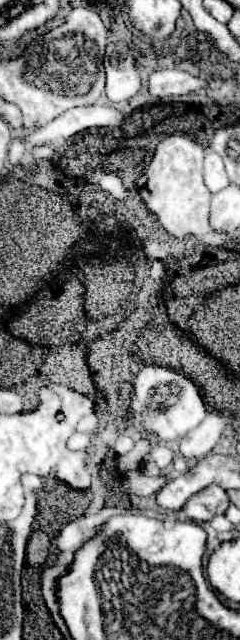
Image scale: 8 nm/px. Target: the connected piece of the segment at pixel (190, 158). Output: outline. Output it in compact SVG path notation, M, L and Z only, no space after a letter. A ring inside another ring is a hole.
M173 134L173 136L167 136L165 140L159 142L151 164L137 178L137 190L139 190L147 210L157 216L159 226L163 230L167 230L171 236L175 236L175 238L203 236L203 234L207 234L211 230L209 228L209 200L211 200L211 194L209 194L209 190L207 190L207 186L203 182L203 146L189 140L187 136Z

